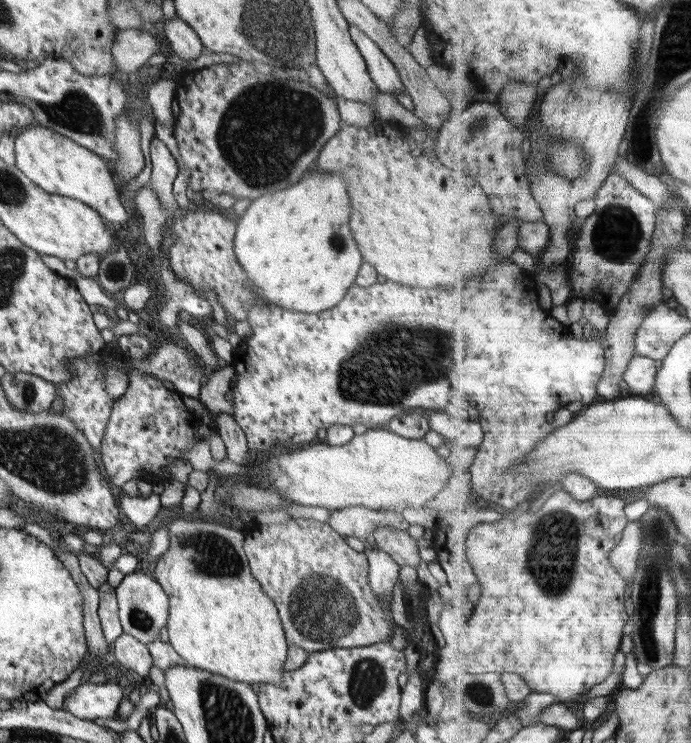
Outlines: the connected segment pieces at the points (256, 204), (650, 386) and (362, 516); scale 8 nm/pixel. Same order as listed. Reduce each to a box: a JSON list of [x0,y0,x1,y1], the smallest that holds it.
[[233,169,364,314],[625,354,661,394],[328,507,408,540]]

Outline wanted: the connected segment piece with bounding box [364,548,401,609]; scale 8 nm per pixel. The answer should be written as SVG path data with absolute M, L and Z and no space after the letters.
M382 549L364 552L369 562L368 586L377 594L381 605L387 609L392 590L398 581L401 566Z

